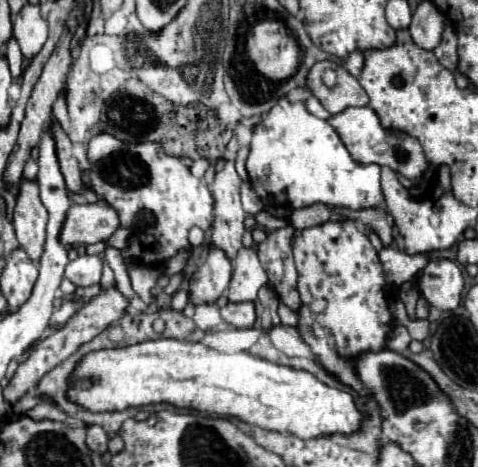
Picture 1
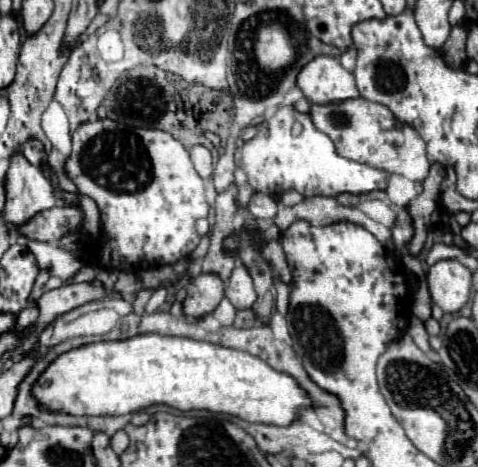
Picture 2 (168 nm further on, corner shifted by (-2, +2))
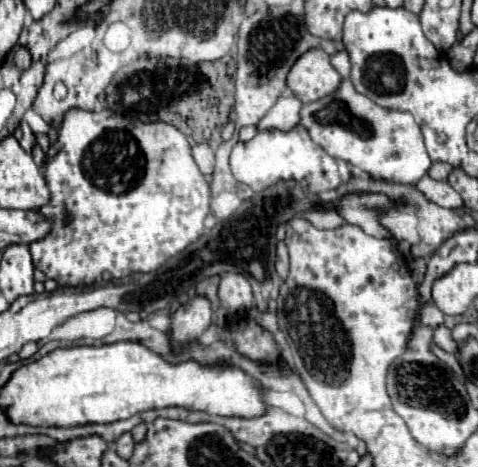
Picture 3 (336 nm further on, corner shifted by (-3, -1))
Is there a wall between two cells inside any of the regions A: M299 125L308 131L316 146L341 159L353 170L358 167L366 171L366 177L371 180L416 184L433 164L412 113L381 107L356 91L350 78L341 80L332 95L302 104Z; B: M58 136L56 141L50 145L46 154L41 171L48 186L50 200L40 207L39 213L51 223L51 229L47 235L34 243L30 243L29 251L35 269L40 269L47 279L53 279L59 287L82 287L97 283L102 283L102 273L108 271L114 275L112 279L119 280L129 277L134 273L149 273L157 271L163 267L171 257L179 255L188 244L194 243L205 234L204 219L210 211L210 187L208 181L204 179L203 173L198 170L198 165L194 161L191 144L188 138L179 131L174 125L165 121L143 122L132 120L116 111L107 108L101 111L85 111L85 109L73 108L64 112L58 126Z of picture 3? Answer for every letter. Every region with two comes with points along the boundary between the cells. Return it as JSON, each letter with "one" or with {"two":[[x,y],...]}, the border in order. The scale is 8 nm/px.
{"A":"one","B":"one"}

